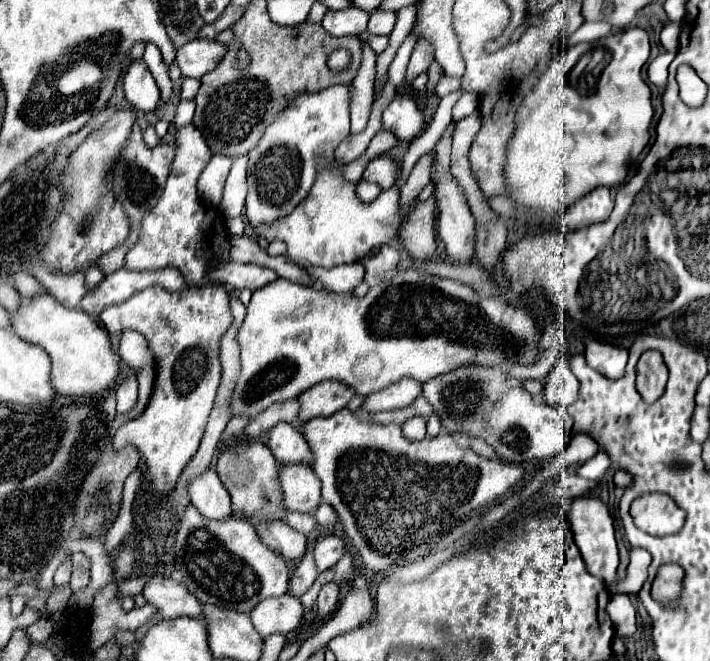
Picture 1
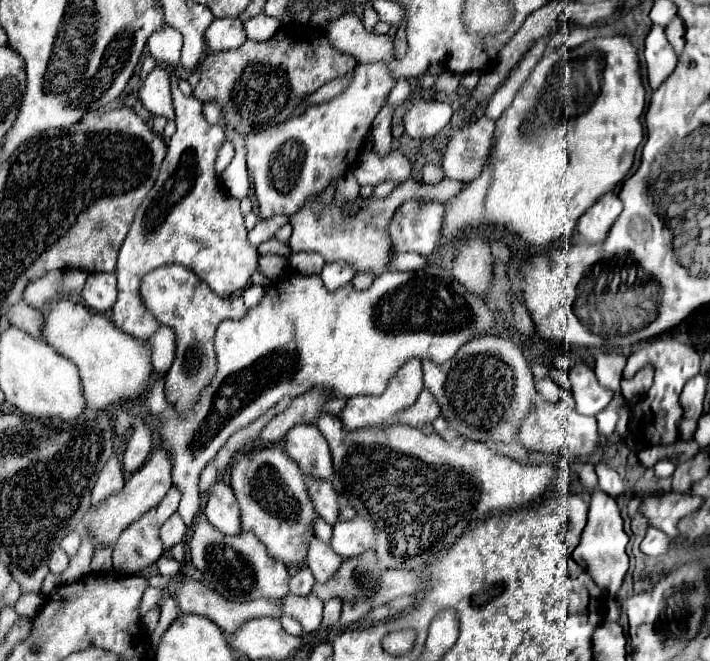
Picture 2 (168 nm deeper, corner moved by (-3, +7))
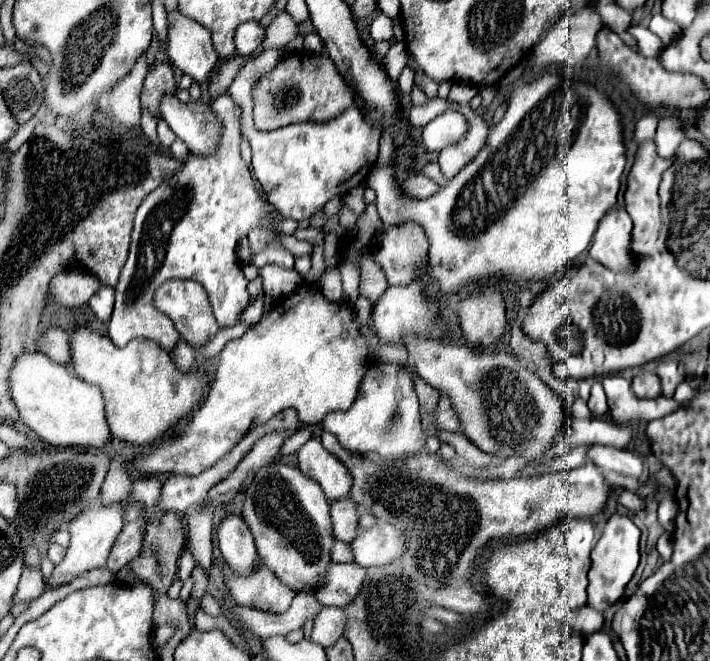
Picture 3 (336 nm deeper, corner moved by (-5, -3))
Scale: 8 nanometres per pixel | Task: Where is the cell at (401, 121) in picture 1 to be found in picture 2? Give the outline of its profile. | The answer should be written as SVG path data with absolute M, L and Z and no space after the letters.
M414 100L412 106L402 116L402 124L412 138L432 138L436 136L452 118L452 108L446 102Z

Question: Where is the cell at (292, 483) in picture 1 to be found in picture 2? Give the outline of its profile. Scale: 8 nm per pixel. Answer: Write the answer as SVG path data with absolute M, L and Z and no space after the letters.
M306 478L306 486L316 514L324 518L328 524L334 524L338 518L338 504L336 504L338 496L332 488L332 482L320 478Z

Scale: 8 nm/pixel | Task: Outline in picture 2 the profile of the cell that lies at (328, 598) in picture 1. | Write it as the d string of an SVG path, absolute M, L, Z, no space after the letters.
M330 598L330 600L326 600L326 602L324 602L324 618L322 618L322 624L324 624L326 628L330 628L332 624L336 624L338 618L340 618L340 610L342 610L340 598Z

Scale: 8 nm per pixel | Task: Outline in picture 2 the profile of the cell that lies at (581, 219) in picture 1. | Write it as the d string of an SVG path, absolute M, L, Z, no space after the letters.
M608 192L580 216L576 230L588 244L600 244L620 212L622 202L614 192Z

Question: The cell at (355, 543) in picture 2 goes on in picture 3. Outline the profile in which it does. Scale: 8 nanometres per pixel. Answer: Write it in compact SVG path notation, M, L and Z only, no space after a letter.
M384 522L380 528L374 526L370 530L362 530L350 548L354 552L356 564L364 568L386 566L398 560L406 550L406 534L394 528L394 524Z

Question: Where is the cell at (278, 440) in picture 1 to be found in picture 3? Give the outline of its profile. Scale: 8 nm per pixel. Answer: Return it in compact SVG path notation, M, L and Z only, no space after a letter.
M310 438L298 450L298 466L306 476L310 476L322 486L330 502L350 496L350 484L352 484L350 472L346 472L344 464L336 460L336 456L326 452L320 440Z

